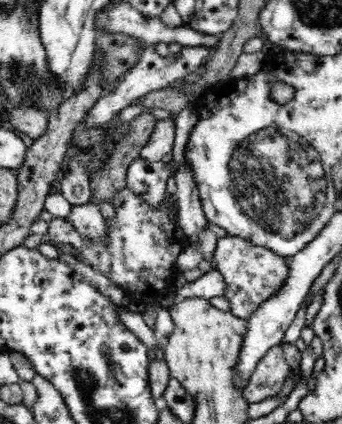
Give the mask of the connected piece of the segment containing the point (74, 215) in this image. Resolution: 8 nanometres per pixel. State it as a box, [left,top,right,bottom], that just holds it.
[69,202,109,242]

